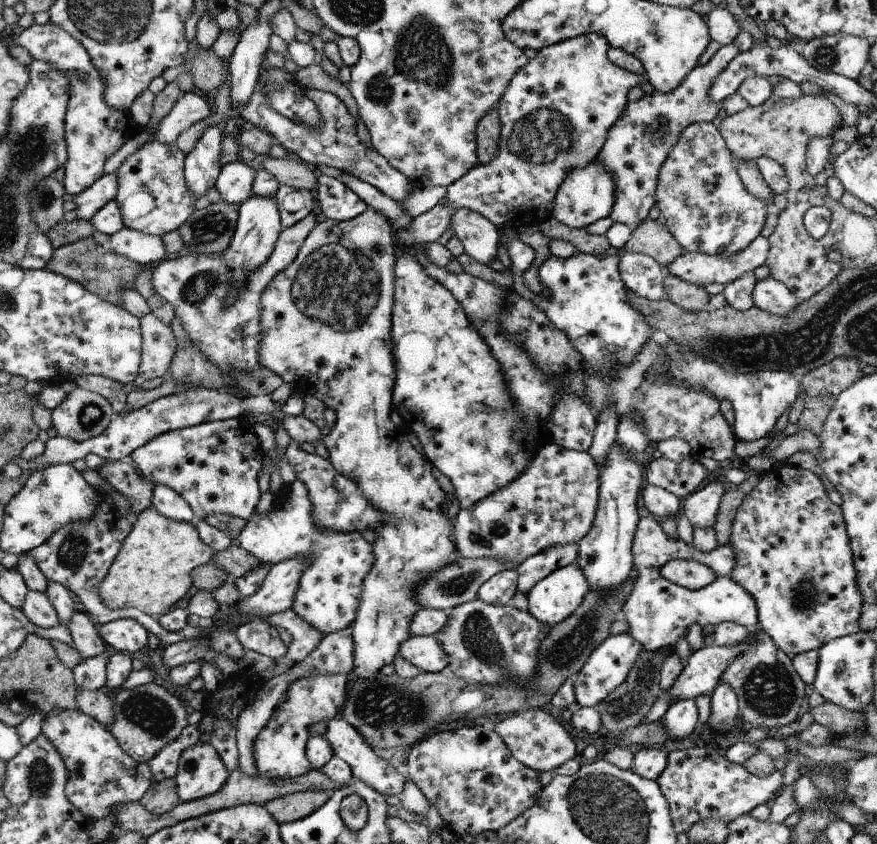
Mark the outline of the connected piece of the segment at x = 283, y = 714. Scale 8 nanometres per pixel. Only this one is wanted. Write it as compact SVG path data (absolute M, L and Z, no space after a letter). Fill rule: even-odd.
M321 675L310 679L299 679L287 690L284 698L286 701L279 704L275 710L278 714L273 715L269 724L258 734L254 742L254 757L260 775L264 777L288 779L303 776L313 767L305 754L305 747L309 741L309 727L320 721L334 719L340 715L340 710L345 702L347 688L351 681L351 675Z

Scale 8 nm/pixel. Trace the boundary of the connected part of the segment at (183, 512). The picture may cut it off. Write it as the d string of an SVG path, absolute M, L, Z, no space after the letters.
M162 484L153 485L152 488L152 506L159 514L176 521L194 522L196 518L192 508L176 490Z

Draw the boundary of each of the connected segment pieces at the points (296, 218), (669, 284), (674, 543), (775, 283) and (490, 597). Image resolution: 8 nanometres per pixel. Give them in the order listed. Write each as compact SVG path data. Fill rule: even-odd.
M280 185L275 195L280 203L282 229L291 228L304 221L304 218L311 214L314 209L314 192L290 188L287 185Z
M666 272L664 289L665 298L669 299L674 305L680 306L683 310L698 312L709 309L711 296L702 286L685 282Z
M639 518L632 546L633 570L636 583L624 604L621 617L630 626L628 632L645 650L658 651L663 647L675 647L689 627L697 623L702 628L708 624L732 622L752 629L759 625L758 610L754 598L731 578L735 557L728 545L718 546L710 553L702 553L688 546L680 538L670 539L654 518ZM675 559L694 560L708 566L715 577L711 584L697 590L673 584L661 574L661 568Z
M769 276L755 285L753 302L757 308L765 312L785 318L794 313L802 301L782 282Z
M516 568L496 574L480 586L477 599L490 605L509 605L517 592L517 579Z

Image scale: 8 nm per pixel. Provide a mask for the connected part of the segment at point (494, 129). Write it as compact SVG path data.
M497 108L486 112L478 122L475 133L477 143L477 160L481 164L487 164L497 154L501 123Z

